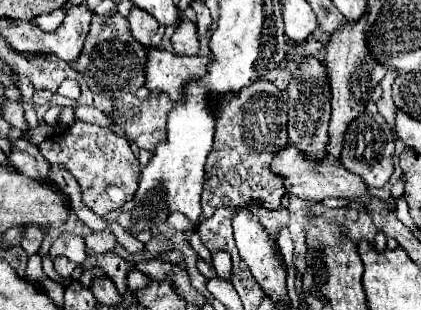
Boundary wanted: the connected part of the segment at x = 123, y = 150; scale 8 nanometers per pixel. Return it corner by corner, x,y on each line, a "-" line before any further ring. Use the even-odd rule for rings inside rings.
76,120
62,134
46,138
38,148
50,164
64,164
68,168
68,172
80,184
82,202
94,214
106,216
134,198
140,178
140,164
130,150
130,142
124,136
114,134
110,128

